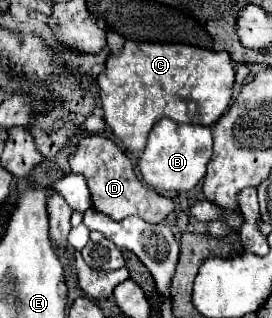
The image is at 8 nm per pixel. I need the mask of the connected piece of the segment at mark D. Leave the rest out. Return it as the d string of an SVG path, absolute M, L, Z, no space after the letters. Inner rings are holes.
M98 135L84 137L78 143L76 153L70 155L70 169L74 173L80 173L86 177L94 207L100 213L112 217L114 221L122 221L130 215L138 215L148 223L162 223L174 211L172 199L146 187L136 177L136 173L132 171L132 161L126 157L126 153L112 139L98 137Z

